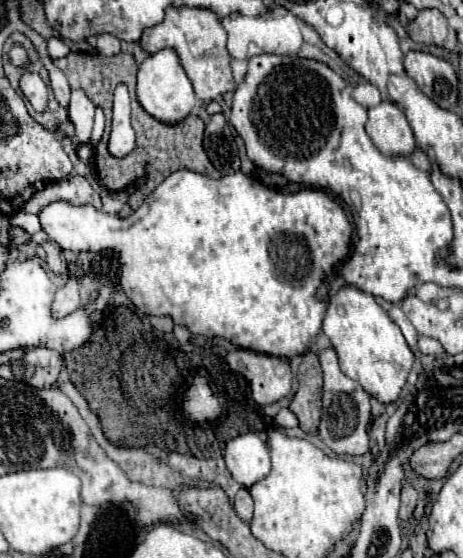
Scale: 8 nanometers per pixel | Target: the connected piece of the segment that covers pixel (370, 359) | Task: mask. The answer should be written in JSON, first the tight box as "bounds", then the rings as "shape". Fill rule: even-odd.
{"bounds":[323,287,415,405],"shape":[[[343,287],[337,291],[331,297],[323,319],[323,333],[331,339],[333,349],[339,355],[341,371],[347,377],[355,379],[371,397],[385,405],[397,401],[415,357],[401,329],[397,329],[391,317],[381,309],[381,305],[377,305],[371,293],[355,287]]]}

